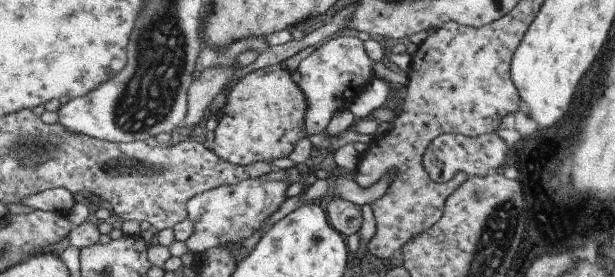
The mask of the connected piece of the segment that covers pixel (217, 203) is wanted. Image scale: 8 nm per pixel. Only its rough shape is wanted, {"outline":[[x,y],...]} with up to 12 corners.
{"outline":[[249,178],[189,204],[193,254],[243,242],[291,182]]}

